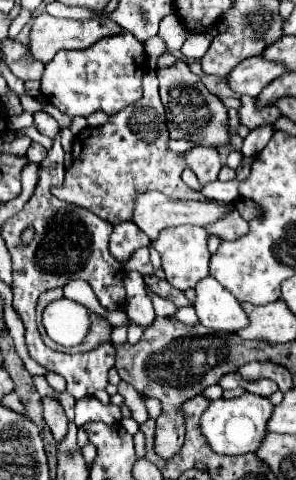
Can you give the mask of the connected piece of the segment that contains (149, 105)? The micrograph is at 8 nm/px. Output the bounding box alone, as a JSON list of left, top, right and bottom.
[51,71,209,223]

